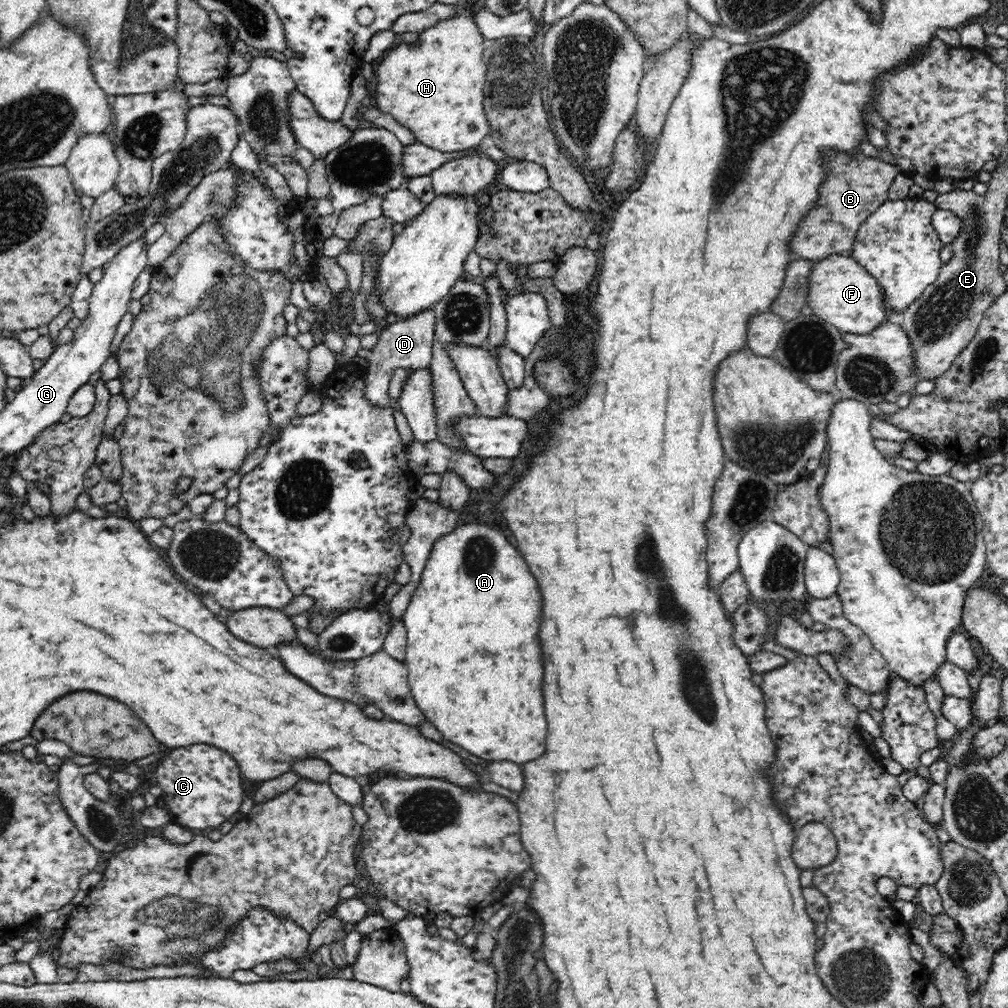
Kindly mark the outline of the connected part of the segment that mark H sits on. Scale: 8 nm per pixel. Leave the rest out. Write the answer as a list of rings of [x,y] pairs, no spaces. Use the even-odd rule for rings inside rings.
[[[462,11],[457,17],[442,20],[434,28],[428,28],[420,34],[418,44],[400,43],[395,49],[390,50],[377,62],[376,76],[376,104],[382,112],[392,114],[402,126],[410,128],[414,132],[418,143],[435,148],[440,152],[464,151],[475,148],[489,141],[488,134],[491,131],[488,117],[484,108],[484,90],[487,76],[486,64],[484,64],[483,50],[485,39],[476,27],[474,13]]]

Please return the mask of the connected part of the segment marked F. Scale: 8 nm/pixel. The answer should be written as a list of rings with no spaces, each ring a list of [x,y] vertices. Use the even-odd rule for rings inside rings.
[[[830,255],[814,265],[809,276],[807,304],[813,314],[843,333],[867,335],[890,320],[895,310],[887,306],[885,292],[878,281],[852,256]]]

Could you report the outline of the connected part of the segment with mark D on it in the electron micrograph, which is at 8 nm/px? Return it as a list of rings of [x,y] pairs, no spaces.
[[[428,309],[410,318],[398,320],[388,325],[380,336],[374,350],[358,349],[357,357],[366,356],[370,360],[370,367],[364,378],[364,397],[370,401],[372,407],[399,409],[399,402],[389,393],[391,376],[394,368],[407,368],[408,370],[426,368],[433,357],[433,342],[435,339],[435,312]]]

